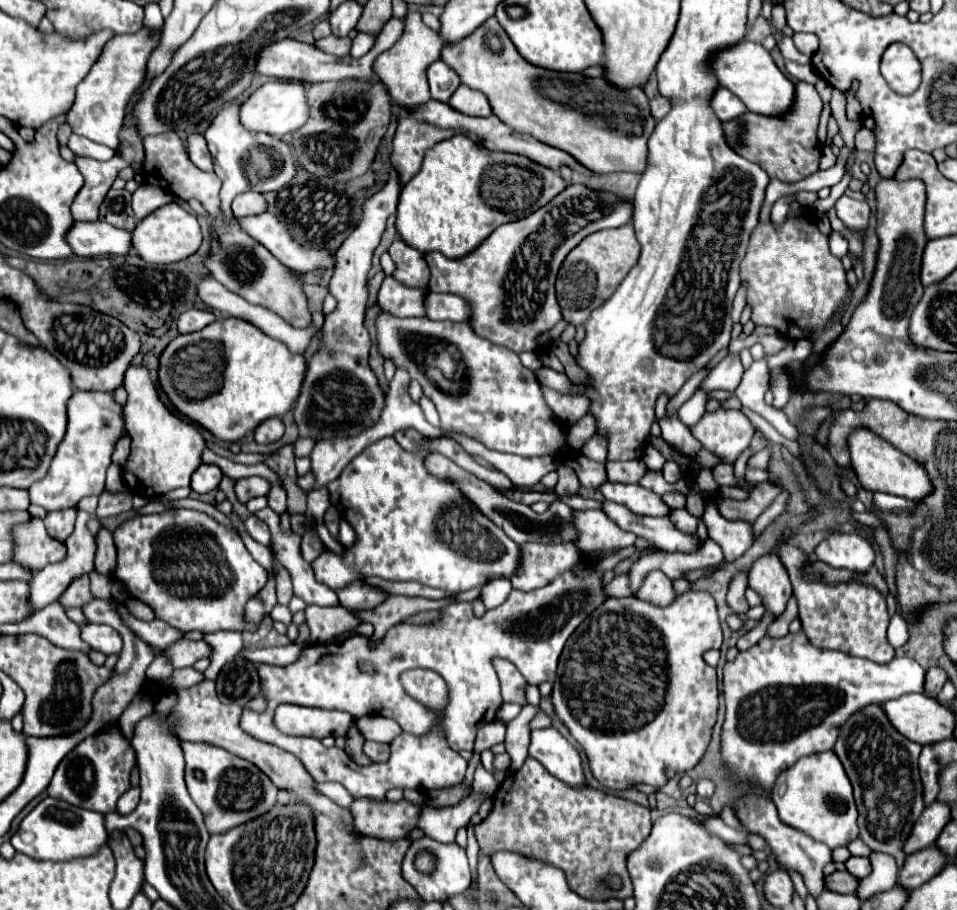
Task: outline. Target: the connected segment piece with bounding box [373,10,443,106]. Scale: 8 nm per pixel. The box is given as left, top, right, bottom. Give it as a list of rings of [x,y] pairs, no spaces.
[[[411,10],[405,16],[405,30],[403,30],[401,38],[389,50],[385,50],[383,54],[379,54],[375,58],[373,70],[385,82],[385,86],[395,102],[401,102],[405,106],[417,106],[421,102],[431,100],[425,70],[429,64],[439,60],[441,48],[443,48],[443,42],[439,38],[439,34],[423,24],[421,14],[417,10]]]

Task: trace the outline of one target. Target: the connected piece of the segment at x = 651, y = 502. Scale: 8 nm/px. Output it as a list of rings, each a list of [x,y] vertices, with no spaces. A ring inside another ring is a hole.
[[[605,482],[599,492],[617,504],[627,506],[631,512],[641,516],[667,516],[669,506],[663,502],[663,498],[651,490],[645,490],[639,484],[617,484],[617,482]]]

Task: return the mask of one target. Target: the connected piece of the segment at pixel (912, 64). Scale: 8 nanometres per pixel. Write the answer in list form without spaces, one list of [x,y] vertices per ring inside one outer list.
[[[891,44],[881,58],[881,74],[897,94],[913,94],[921,84],[921,64],[905,44]]]

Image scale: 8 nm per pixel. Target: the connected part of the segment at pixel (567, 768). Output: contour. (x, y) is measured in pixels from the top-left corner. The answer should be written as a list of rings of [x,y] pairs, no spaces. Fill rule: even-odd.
[[[555,728],[531,730],[529,756],[537,758],[559,780],[571,786],[585,784],[579,752]]]

